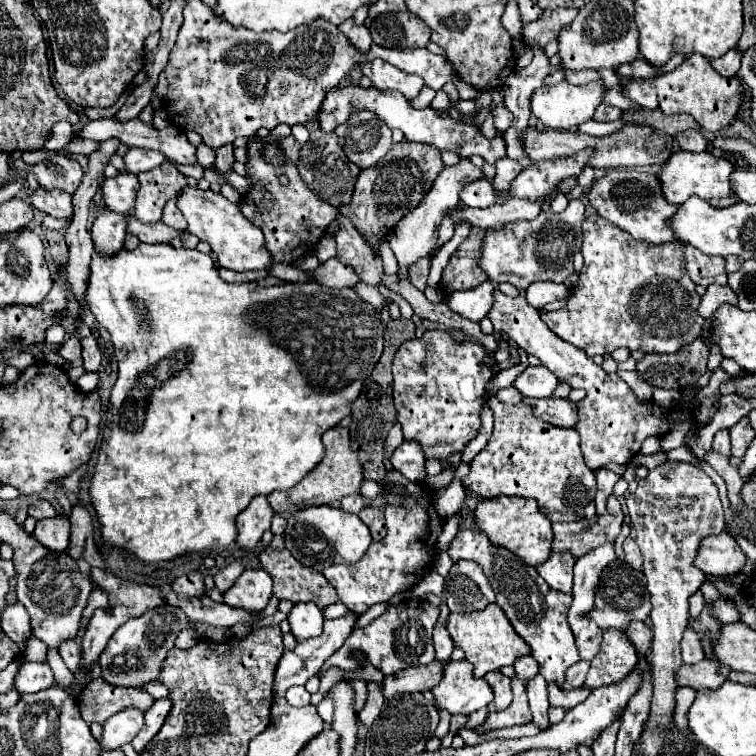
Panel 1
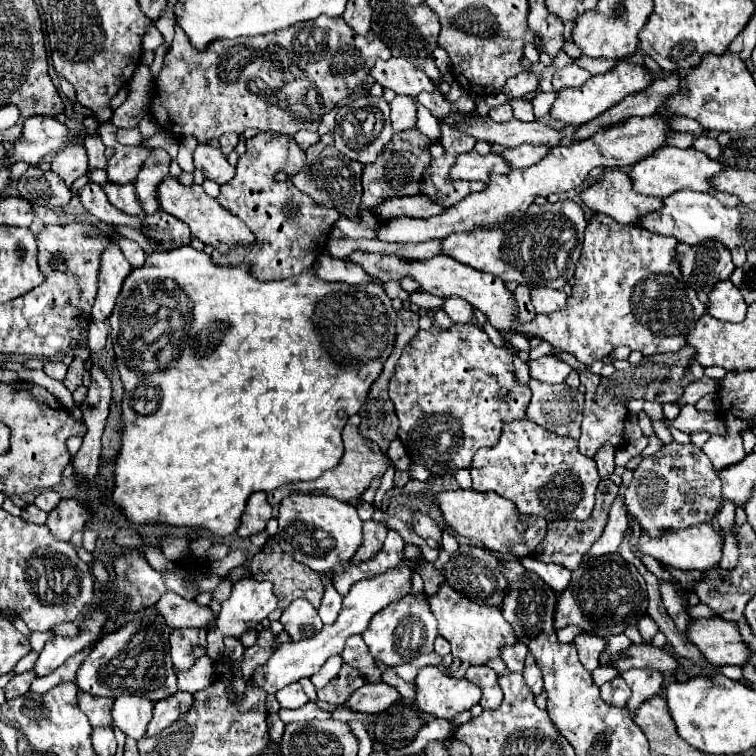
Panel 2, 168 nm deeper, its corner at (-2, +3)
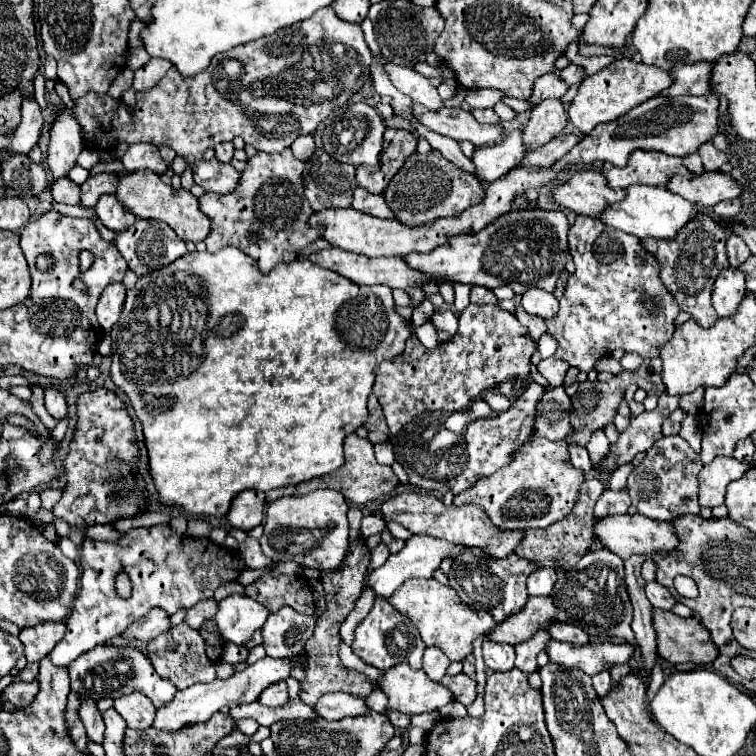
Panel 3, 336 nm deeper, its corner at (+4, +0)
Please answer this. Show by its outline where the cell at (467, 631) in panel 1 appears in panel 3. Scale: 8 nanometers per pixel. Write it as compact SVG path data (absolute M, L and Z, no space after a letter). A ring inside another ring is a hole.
M418 578L406 580L402 584L402 588L398 588L398 592L394 592L394 596L390 596L388 602L400 614L410 618L410 622L418 628L426 646L436 646L450 660L458 660L458 662L464 660L468 654L472 654L472 642L478 636L488 634L496 626L496 622L490 620L488 612L478 610L478 608L462 602L460 596L450 586L442 586L434 578L430 578L430 580L418 580Z

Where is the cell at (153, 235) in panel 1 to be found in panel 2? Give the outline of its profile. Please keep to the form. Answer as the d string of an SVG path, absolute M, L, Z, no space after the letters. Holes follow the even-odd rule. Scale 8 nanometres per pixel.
M90 183L84 189L78 191L78 197L82 201L82 205L86 207L88 213L92 213L94 217L98 217L104 223L110 225L120 225L120 227L132 227L140 231L140 221L144 221L144 213L132 217L128 213L120 213L120 209L114 209L110 205L110 201L106 199L106 193L102 191L100 185Z

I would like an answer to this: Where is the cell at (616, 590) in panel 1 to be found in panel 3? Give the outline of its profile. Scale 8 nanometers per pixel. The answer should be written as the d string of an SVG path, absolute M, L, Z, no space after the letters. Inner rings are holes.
M606 548L586 552L582 556L582 560L570 572L560 574L560 578L556 580L554 590L550 592L550 596L536 596L536 598L530 596L526 606L518 614L514 614L514 616L506 618L504 622L496 624L496 628L494 628L494 632L490 632L490 636L481 636L476 639L476 642L474 642L474 656L476 659L475 670L478 695L475 701L466 707L469 716L478 717L484 714L483 696L487 681L487 667L482 657L482 642L484 640L494 640L494 642L518 644L518 642L524 642L524 640L532 638L536 630L548 630L548 626L554 624L554 622L576 624L588 636L600 636L600 638L620 636L626 642L634 644L636 658L640 658L640 648L638 648L634 632L630 628L632 604L628 600L628 592L626 592L626 586L624 586L624 562L622 562L622 558L618 558L616 554L612 554ZM588 592L592 592L592 596L594 596L590 604L588 604Z

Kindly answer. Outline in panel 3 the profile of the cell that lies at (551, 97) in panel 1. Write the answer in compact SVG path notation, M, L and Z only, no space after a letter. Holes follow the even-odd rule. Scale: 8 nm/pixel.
M626 58L616 60L580 84L580 90L568 110L568 116L582 134L590 134L594 126L616 120L618 116L626 114L630 108L658 96L660 92L670 88L670 84L672 84L672 74L666 72L664 68L654 68Z

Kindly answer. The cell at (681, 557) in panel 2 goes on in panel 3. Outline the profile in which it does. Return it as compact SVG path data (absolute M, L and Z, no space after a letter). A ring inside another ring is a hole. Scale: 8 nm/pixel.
M642 514L606 516L602 520L596 520L592 530L594 530L594 536L600 540L600 544L604 548L608 548L610 552L618 554L622 560L632 554L648 554L650 556L650 552L670 552L678 544L678 538L676 538L670 522L658 522L658 520L646 518Z

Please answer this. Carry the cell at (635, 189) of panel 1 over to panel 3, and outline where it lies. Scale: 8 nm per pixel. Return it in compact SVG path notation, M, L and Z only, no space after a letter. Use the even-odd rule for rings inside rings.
M598 170L572 172L564 184L552 188L552 198L560 206L586 216L600 216L604 208L620 202L624 190L614 190L606 184L606 178Z

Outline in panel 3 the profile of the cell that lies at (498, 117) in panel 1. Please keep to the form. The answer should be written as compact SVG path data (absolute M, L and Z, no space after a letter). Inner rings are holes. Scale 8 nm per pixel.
M472 108L470 114L480 122L480 124L500 124L500 118L492 108Z

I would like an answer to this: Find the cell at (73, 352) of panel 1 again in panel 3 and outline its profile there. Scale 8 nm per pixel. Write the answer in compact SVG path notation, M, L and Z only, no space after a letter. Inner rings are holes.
M46 388L46 402L44 402L44 406L50 412L50 416L56 418L56 420L62 420L66 416L66 398L58 390Z

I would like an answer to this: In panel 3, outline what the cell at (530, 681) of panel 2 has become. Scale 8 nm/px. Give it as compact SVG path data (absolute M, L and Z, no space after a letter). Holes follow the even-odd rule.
M536 632L536 636L532 636L530 640L524 640L522 644L516 644L516 668L520 668L526 676L532 674L534 670L538 670L536 666L536 656L538 652L544 650L546 642L550 640L548 632Z

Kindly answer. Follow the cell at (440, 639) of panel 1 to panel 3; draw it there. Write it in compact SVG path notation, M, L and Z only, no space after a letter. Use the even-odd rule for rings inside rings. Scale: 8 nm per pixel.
M426 648L422 670L424 670L428 676L432 676L432 680L440 682L440 680L442 680L442 676L446 674L446 668L448 668L448 666L450 666L448 656L444 656L440 650Z

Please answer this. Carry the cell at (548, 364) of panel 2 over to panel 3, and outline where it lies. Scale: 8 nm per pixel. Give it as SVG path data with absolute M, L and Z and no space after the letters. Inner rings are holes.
M548 358L548 360L542 360L538 364L538 372L548 380L550 386L562 386L564 382L564 376L566 376L566 370L570 366L564 362L564 360L558 360L558 358Z

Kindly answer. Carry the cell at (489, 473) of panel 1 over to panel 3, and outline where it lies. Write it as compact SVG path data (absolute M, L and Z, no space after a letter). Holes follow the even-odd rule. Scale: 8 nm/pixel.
M534 434L532 442L524 444L520 452L514 454L512 464L494 472L488 478L480 478L472 488L454 498L454 506L474 504L488 514L496 528L504 530L546 528L566 518L568 512L574 508L578 488L584 482L582 474L582 470L576 470L570 464L568 444L564 440L550 442L544 436Z

